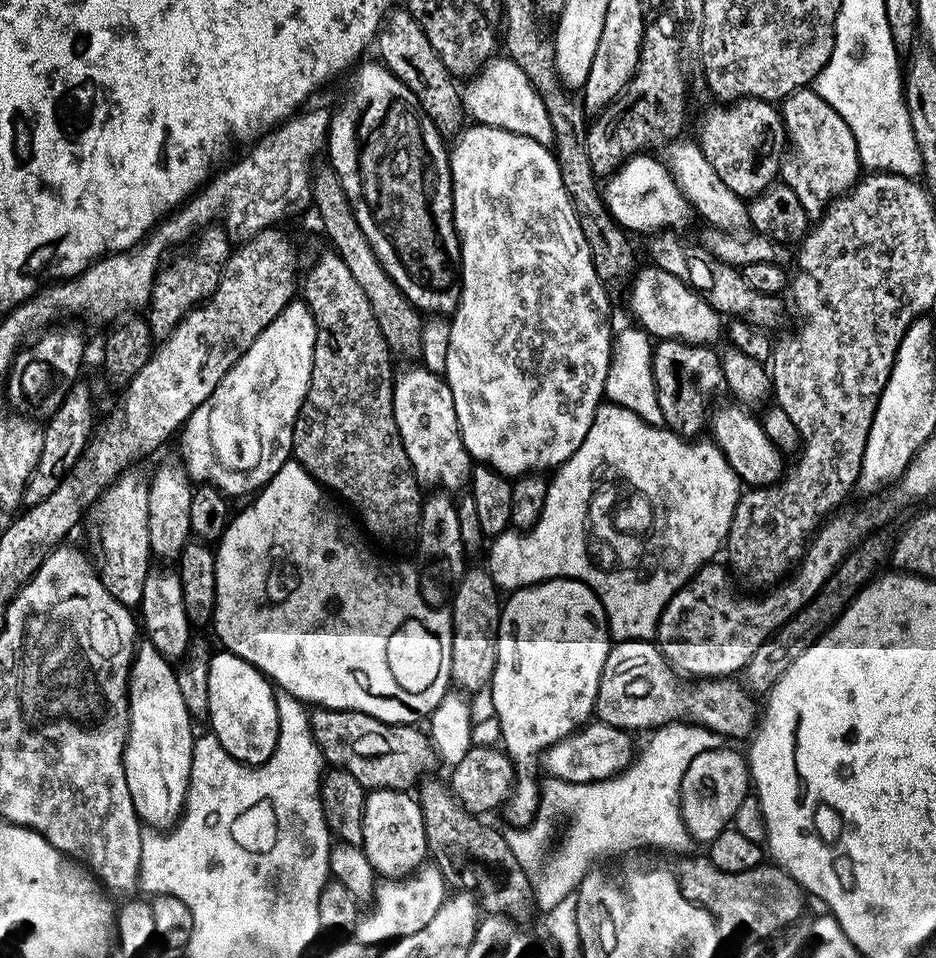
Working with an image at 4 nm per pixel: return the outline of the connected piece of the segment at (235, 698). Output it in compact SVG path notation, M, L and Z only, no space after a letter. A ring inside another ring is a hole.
M220 650L213 655L210 662L210 682L208 683L208 714L206 717L207 723L212 723L210 728L211 735L218 738L218 742L224 747L227 752L234 757L235 760L240 761L242 764L251 764L253 766L257 764L265 764L265 762L274 754L274 746L278 742L278 730L280 729L280 715L278 714L278 708L275 706L275 694L273 692L274 685L271 680L268 679L264 673L260 672L250 662L246 662L242 658L238 658L233 652L227 650Z

